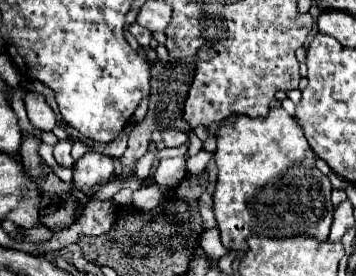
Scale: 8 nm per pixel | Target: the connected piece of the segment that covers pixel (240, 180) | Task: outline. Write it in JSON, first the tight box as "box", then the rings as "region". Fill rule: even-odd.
{"box":[214,108,334,252],"region":[[[270,108],[262,118],[240,116],[232,124],[222,124],[216,132],[216,164],[218,164],[218,182],[214,190],[214,212],[220,228],[222,244],[226,250],[246,252],[248,236],[268,236],[268,238],[292,238],[308,236],[324,242],[330,234],[334,204],[330,202],[332,186],[328,176],[324,176],[314,164],[314,152],[310,150],[304,132],[296,118],[288,116],[284,108]]]}

